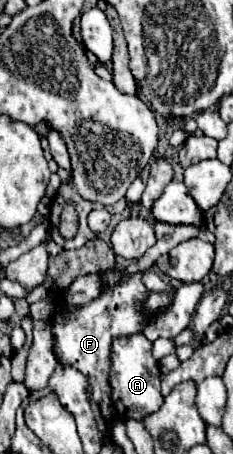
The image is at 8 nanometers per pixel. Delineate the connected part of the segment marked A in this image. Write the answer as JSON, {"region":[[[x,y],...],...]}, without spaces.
{"region":[[[144,334],[122,336],[114,340],[110,388],[112,388],[114,408],[122,422],[130,418],[142,422],[148,414],[156,412],[162,406],[164,398],[160,394],[160,366],[158,360],[152,356],[152,342]]]}

